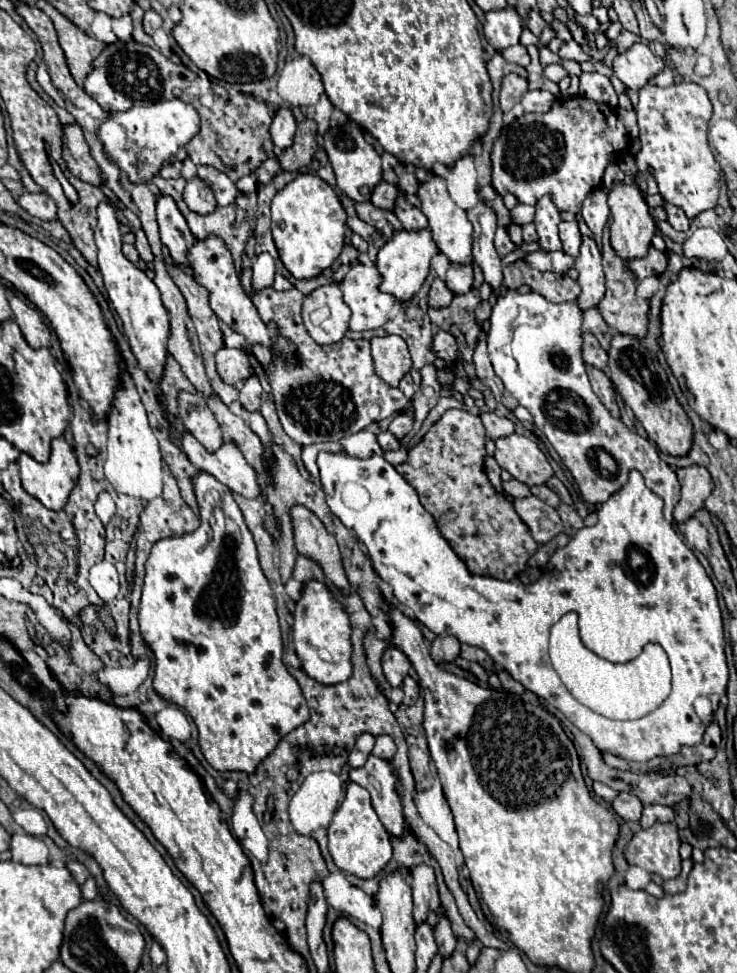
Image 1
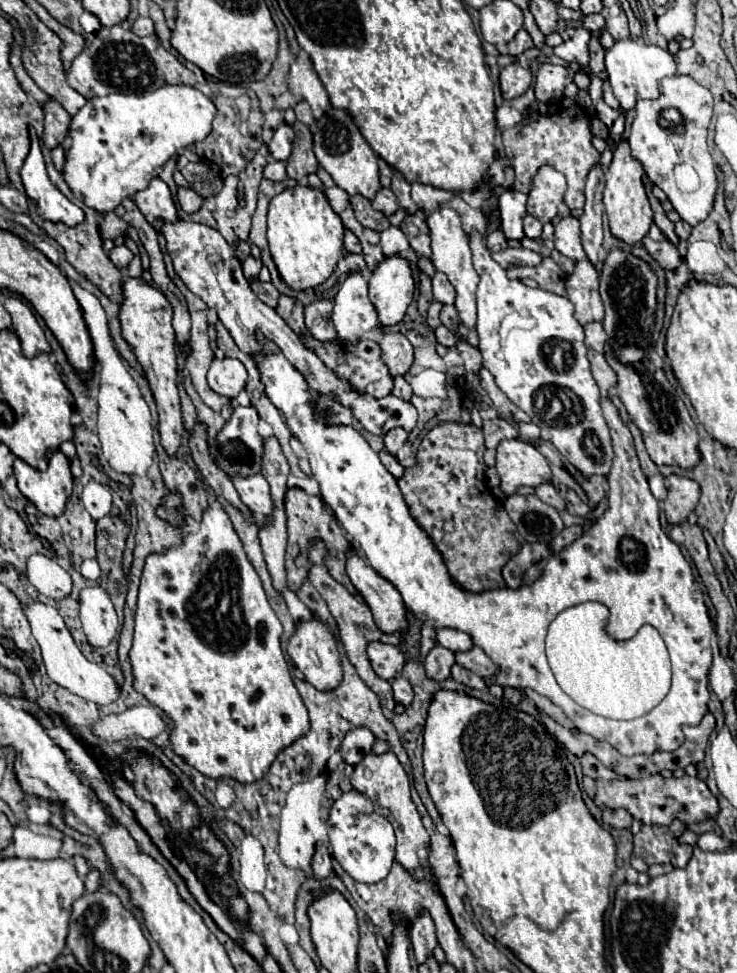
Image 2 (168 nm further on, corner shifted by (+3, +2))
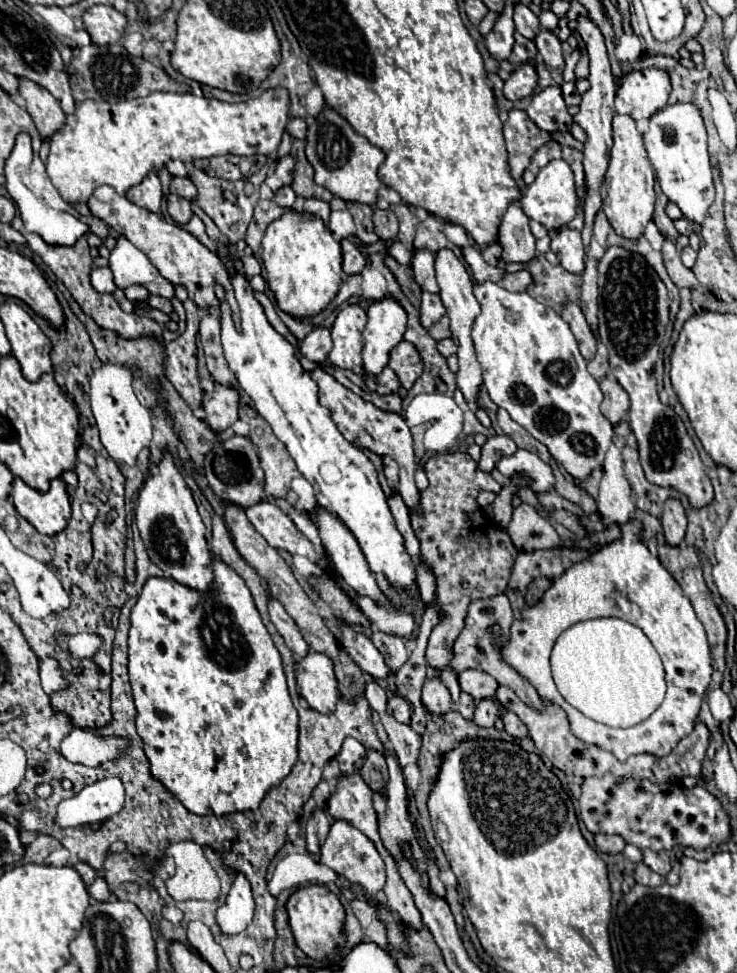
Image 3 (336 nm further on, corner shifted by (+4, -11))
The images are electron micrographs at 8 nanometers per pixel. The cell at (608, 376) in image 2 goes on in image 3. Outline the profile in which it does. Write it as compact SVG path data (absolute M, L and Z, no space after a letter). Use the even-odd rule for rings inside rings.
M604 378L600 382L600 388L604 392L604 402L600 406L600 412L604 414L606 420L610 420L612 426L616 426L628 414L628 406L630 406L628 394L614 378Z

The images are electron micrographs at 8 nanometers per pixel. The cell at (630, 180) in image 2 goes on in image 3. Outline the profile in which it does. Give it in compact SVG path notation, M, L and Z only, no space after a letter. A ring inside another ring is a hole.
M614 116L614 146L610 152L610 164L604 174L604 182L600 188L602 194L602 210L606 212L612 228L630 240L638 240L644 232L644 226L654 214L654 170L648 162L648 154L644 150L642 134L636 130L636 122L630 116Z

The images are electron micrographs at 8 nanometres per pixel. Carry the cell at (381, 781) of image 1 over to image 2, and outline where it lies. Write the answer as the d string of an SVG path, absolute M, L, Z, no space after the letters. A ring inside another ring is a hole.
M385 753L385 755L365 755L363 761L359 765L355 765L353 775L351 775L351 783L355 789L363 791L365 795L369 795L369 799L375 803L375 811L379 815L383 815L385 819L389 819L389 823L395 829L395 837L397 837L397 853L395 853L395 861L401 863L405 869L413 871L417 879L427 877L435 883L435 877L431 873L431 869L427 865L423 865L423 861L419 859L417 851L419 849L427 849L429 845L429 835L421 823L421 815L417 813L415 803L411 801L411 793L409 793L409 779L401 767L401 763L397 761L397 757L393 753Z

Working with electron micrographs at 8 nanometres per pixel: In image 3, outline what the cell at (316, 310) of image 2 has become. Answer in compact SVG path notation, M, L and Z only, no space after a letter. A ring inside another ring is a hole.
M314 328L302 342L300 342L300 356L316 362L316 364L324 364L328 358L328 352L332 348L332 338L330 338L330 330L328 328Z

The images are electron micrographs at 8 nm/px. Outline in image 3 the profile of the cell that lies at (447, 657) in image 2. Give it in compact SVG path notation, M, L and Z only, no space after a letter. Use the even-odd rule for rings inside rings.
M440 678L426 680L426 684L422 688L422 704L430 714L436 714L436 716L452 710L450 692L446 690L446 686L442 684Z

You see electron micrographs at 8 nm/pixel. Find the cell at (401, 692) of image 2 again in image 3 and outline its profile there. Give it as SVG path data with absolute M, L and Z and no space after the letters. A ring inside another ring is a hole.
M392 696L388 700L388 712L402 724L410 724L410 704L400 698L400 696Z

